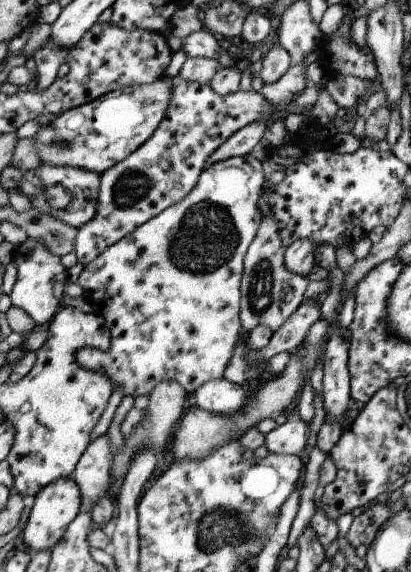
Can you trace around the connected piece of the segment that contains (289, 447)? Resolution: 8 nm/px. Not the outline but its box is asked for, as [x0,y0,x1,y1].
[264,416,311,455]

